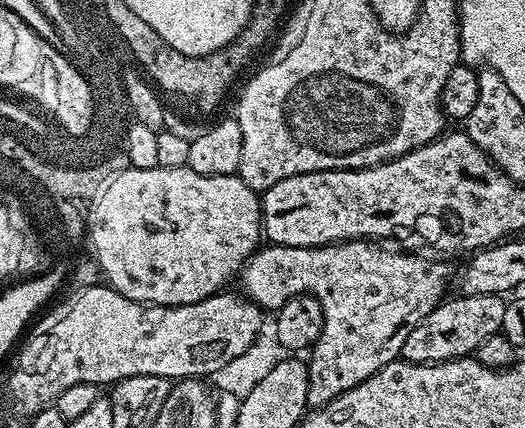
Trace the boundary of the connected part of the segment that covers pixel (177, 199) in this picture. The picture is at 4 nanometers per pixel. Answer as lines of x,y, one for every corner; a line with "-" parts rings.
128,166
126,171
110,176
105,193
97,197
86,208
86,234
91,239
93,258
99,262
103,271
104,280
125,297
136,299
139,303
156,303
162,307
176,307
177,305
193,305
197,301
205,301
210,295
220,294
223,287
231,278
242,272
247,259
258,251
261,246
263,234
263,208
260,196
238,174
233,175
202,175
192,167
154,167
153,169
137,169

